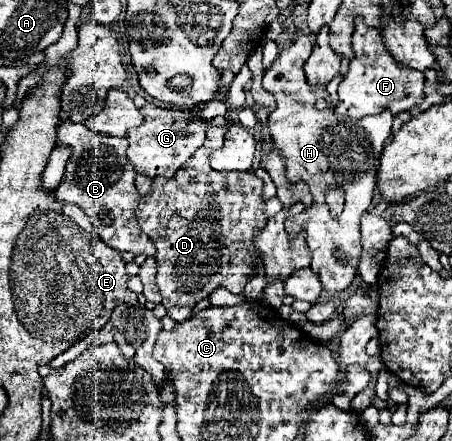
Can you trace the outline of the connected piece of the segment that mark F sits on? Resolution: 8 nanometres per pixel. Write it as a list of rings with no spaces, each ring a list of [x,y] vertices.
[[[355,19],[353,51],[355,57],[349,65],[349,73],[339,85],[339,105],[335,109],[337,115],[363,119],[385,109],[389,109],[393,115],[399,115],[403,111],[415,113],[417,105],[423,103],[425,79],[423,75],[419,75],[419,71],[407,71],[407,67],[399,67],[395,59],[391,59],[391,53],[385,49],[379,29],[369,27],[363,19]]]

